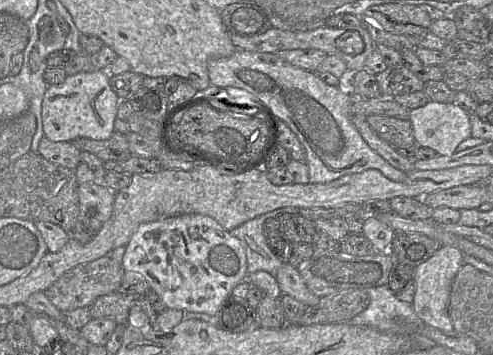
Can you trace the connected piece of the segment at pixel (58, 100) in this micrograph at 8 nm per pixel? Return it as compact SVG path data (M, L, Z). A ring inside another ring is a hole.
M90 66L67 73L61 82L47 83L43 107L43 136L52 140L106 138L115 131L120 97L106 67Z

